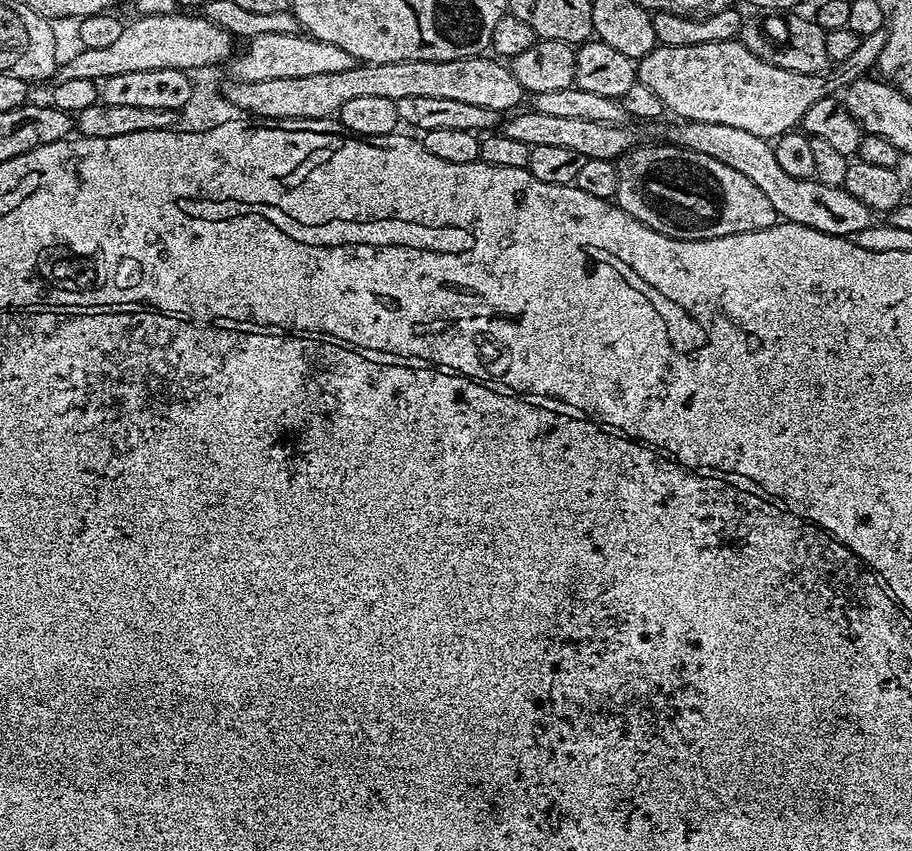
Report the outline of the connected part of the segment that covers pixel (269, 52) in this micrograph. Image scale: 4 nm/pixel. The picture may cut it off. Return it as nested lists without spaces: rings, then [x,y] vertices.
[[[262,34],[251,37],[245,44],[248,45],[244,52],[237,51],[227,65],[232,80],[266,82],[270,78],[306,78],[310,74],[335,74],[337,70],[350,70],[358,63],[339,46],[330,46],[330,42],[314,40],[307,34]]]

